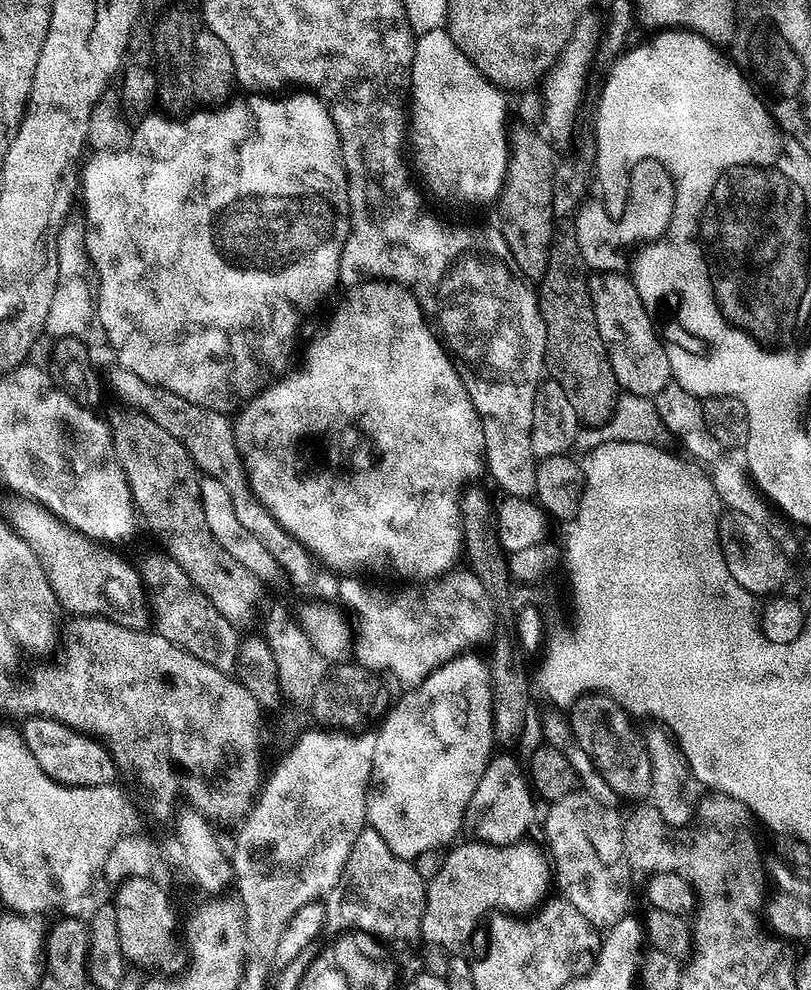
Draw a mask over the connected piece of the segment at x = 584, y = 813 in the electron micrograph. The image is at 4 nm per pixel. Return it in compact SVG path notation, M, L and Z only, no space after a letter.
M577 790L566 794L566 798L558 798L557 800L551 801L547 805L548 813L544 816L544 840L543 843L546 845L547 855L550 857L551 867L554 869L555 875L558 877L558 884L560 880L560 888L563 899L567 903L571 904L574 910L578 910L578 914L582 914L582 918L586 918L588 923L597 930L607 930L615 926L626 915L626 909L624 909L624 888L620 885L620 863L623 862L624 856L626 857L626 836L622 831L622 824L615 820L611 816L612 812L607 807L599 804L594 798L590 797L583 790Z

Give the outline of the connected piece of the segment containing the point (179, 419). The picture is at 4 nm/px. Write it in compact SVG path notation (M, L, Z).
M118 366L113 370L112 380L124 391L124 396L128 399L125 401L131 407L139 408L141 412L154 418L154 422L158 422L162 430L174 434L174 438L178 438L178 442L186 446L197 469L204 476L212 476L222 482L222 486L226 486L230 502L234 506L234 514L240 519L245 531L264 544L266 550L276 559L277 565L292 564L292 568L300 568L300 564L304 564L304 554L309 549L303 543L299 544L291 536L293 533L284 528L279 520L275 520L252 492L244 469L244 459L236 445L236 429L225 413L202 406L198 402L190 402L190 398L182 398L182 394L174 394L165 388L147 384L134 370L125 366Z

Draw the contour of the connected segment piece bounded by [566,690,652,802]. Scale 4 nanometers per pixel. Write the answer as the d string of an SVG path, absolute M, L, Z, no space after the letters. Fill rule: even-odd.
M589 690L572 703L570 711L567 713L569 726L572 728L573 738L586 750L586 754L590 756L590 761L597 768L598 774L605 780L607 786L613 790L614 794L624 800L636 800L632 802L640 802L640 800L649 795L652 790L652 766L648 762L648 754L645 745L642 743L642 736L636 733L636 728L631 724L629 713L620 707L617 701L611 696L599 691Z

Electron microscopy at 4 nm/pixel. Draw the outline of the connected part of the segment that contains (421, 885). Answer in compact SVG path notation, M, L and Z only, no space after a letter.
M365 827L346 853L336 904L340 908L356 908L355 927L381 941L417 939L424 913L426 880L420 877L416 866L411 860L398 858L398 854L382 842L382 834Z

